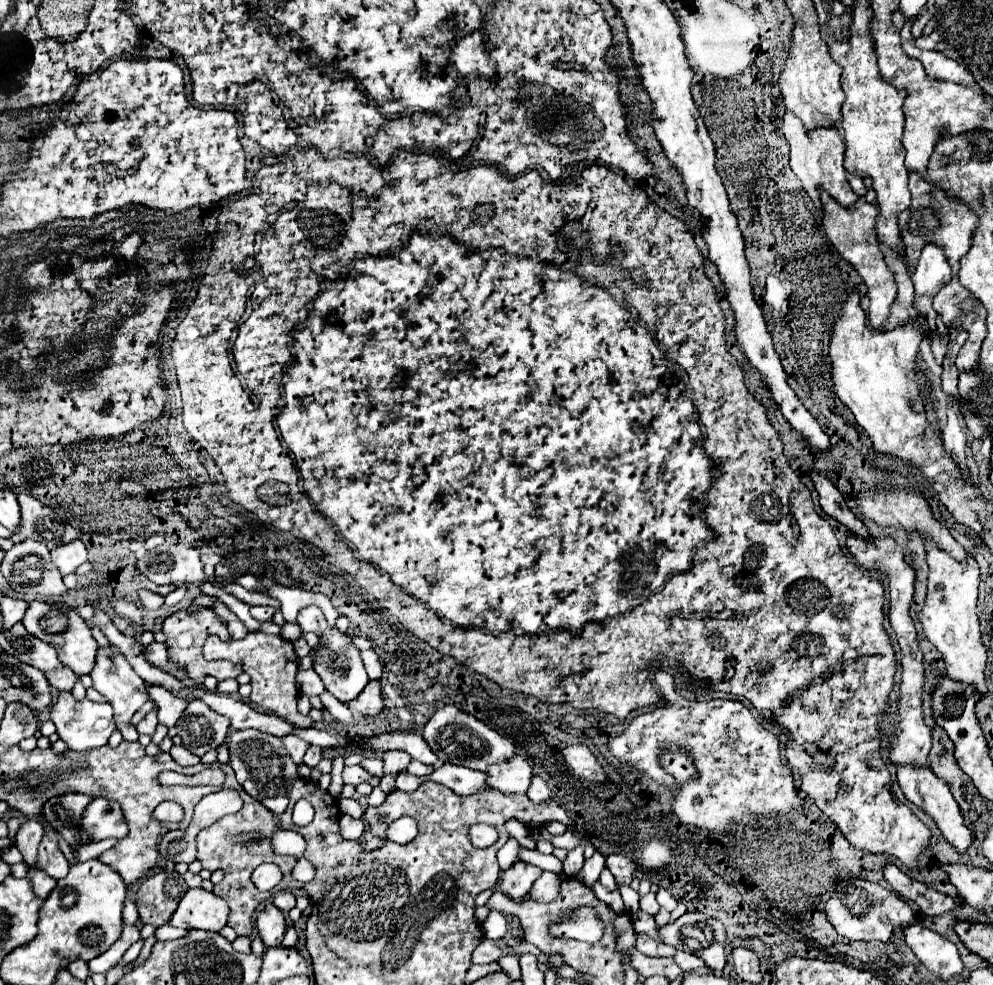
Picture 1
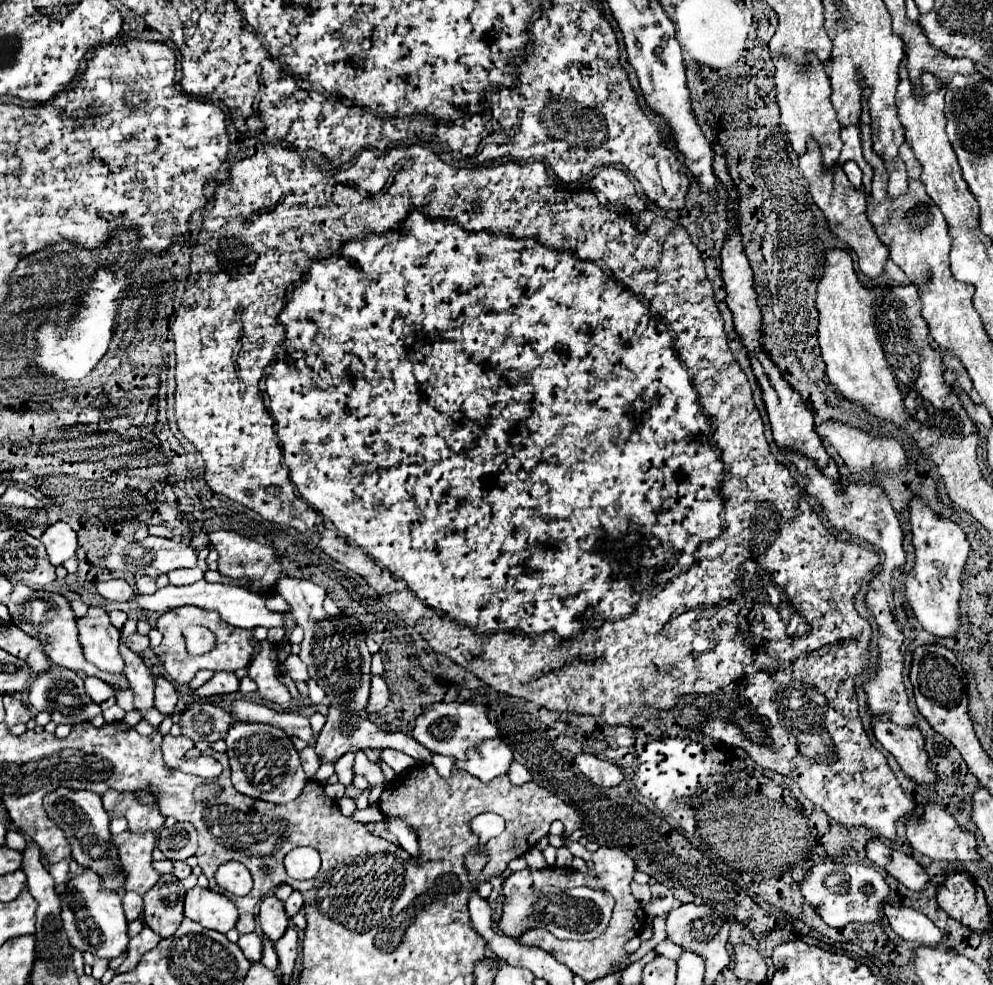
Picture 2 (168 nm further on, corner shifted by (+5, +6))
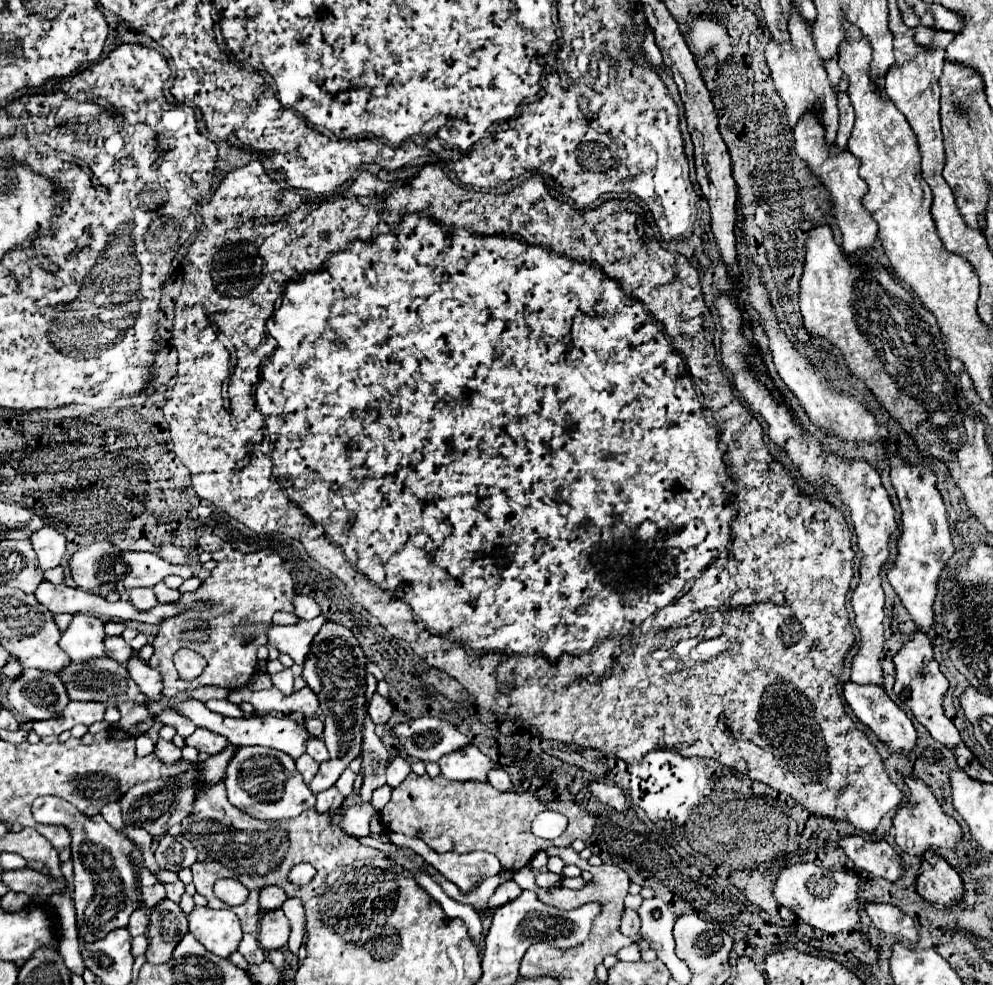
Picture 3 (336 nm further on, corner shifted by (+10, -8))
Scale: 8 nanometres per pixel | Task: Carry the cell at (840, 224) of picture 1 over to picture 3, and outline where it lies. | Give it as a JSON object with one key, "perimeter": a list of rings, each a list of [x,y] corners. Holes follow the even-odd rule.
{"perimeter":[[[812,112],[802,116],[800,122],[794,128],[794,150],[806,162],[812,176],[818,182],[822,182],[822,186],[830,194],[830,202],[832,202],[830,212],[836,218],[838,228],[842,232],[842,248],[844,248],[846,256],[858,258],[856,256],[858,252],[870,250],[874,246],[874,242],[876,242],[876,224],[874,224],[872,216],[862,206],[862,198],[864,198],[868,186],[858,176],[860,162],[850,152],[842,152],[836,146],[826,148],[826,144],[824,144],[824,128],[820,126],[818,118]]]}

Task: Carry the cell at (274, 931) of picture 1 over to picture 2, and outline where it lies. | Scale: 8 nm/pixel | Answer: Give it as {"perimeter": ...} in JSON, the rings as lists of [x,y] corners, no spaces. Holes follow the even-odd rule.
{"perimeter":[[[265,896],[265,900],[259,906],[259,924],[261,924],[263,934],[273,942],[285,934],[285,930],[289,926],[289,918],[287,918],[283,902],[279,898]]]}

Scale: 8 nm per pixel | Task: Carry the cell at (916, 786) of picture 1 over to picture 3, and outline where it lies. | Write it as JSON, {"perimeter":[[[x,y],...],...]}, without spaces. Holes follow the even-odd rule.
{"perimeter":[[[852,682],[844,684],[844,698],[856,718],[868,726],[878,740],[882,740],[888,746],[888,752],[912,752],[916,748],[916,728],[912,726],[910,718],[886,696],[886,692],[880,686],[858,686]]]}

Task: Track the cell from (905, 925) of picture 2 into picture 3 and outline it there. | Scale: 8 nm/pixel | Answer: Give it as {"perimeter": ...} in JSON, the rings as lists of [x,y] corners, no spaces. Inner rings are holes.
{"perimeter":[[[866,904],[866,912],[880,932],[894,934],[912,946],[918,942],[918,930],[908,914],[892,904]]]}

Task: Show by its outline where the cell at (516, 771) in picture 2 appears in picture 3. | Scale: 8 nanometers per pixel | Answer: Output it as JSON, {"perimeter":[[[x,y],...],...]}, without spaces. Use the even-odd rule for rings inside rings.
{"perimeter":[[[498,768],[488,774],[488,784],[492,784],[496,790],[514,790],[510,776],[504,770],[498,770]]]}

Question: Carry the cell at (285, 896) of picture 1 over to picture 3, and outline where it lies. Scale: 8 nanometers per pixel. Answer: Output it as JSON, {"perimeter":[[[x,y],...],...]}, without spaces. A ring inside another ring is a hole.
{"perimeter":[[[268,886],[268,888],[264,888],[264,890],[260,892],[260,906],[262,906],[264,910],[278,910],[278,908],[282,908],[282,904],[284,904],[286,898],[288,898],[288,896],[282,892],[282,888],[278,888],[278,886]]]}

